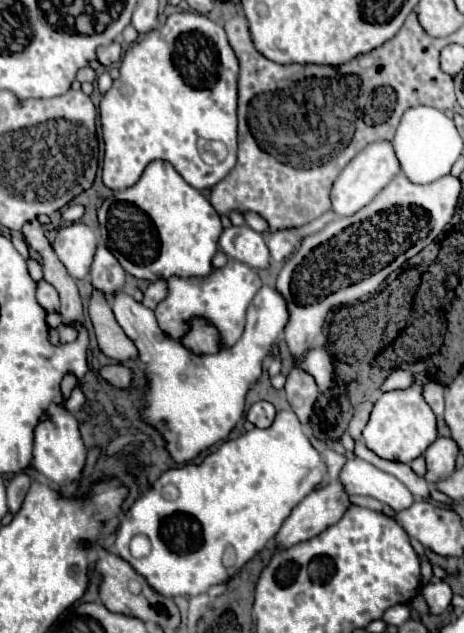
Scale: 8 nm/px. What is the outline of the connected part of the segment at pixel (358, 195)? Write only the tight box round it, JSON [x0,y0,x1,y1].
[331,141,401,217]

